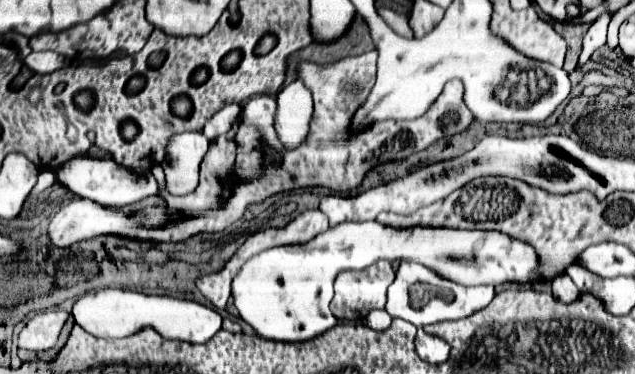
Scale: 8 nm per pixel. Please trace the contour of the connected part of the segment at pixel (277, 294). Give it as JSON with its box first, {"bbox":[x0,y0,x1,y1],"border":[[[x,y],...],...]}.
{"bbox":[231,221,537,341],"border":[[[363,221],[363,223],[339,223],[329,227],[327,231],[319,233],[309,243],[301,245],[281,245],[261,251],[253,255],[245,267],[239,269],[231,283],[231,297],[233,303],[257,335],[273,341],[307,341],[313,339],[327,329],[337,325],[337,317],[331,313],[329,303],[333,299],[333,279],[339,271],[347,269],[365,269],[381,259],[387,261],[415,261],[425,263],[425,267],[433,267],[439,275],[453,279],[461,285],[499,285],[505,281],[527,283],[535,279],[537,273],[537,255],[535,251],[521,241],[511,241],[507,235],[499,231],[463,231],[463,229],[433,229],[433,227],[415,227],[415,229],[397,229],[385,227],[377,221]]]}

